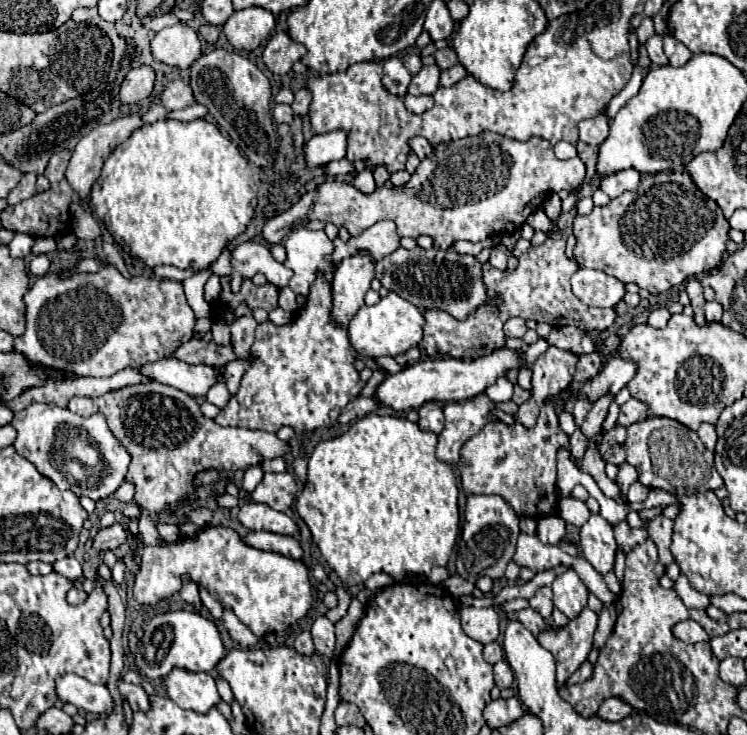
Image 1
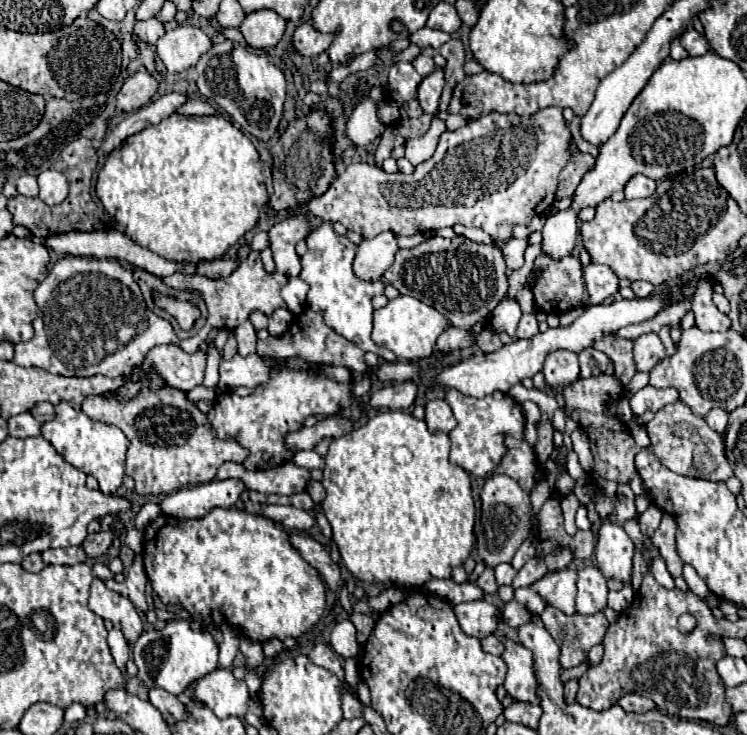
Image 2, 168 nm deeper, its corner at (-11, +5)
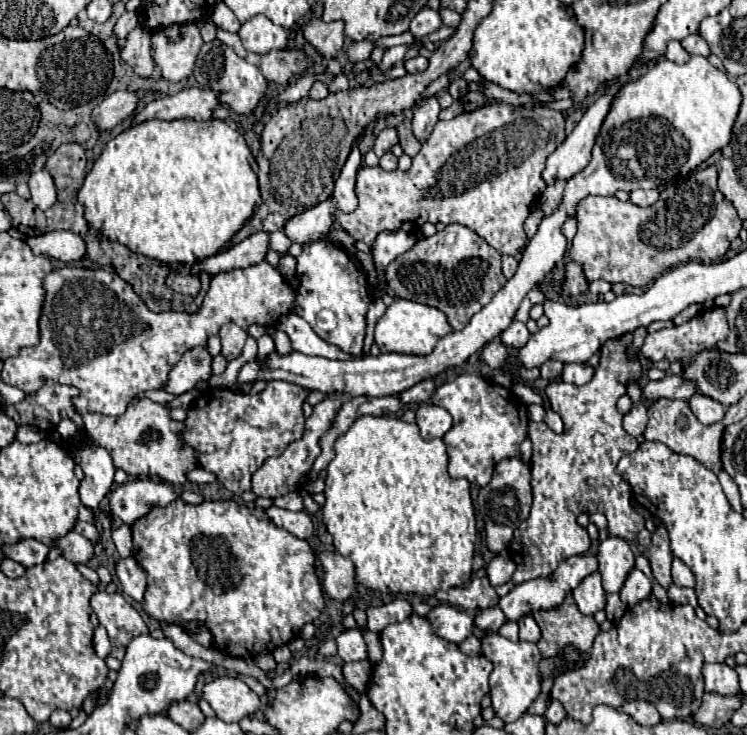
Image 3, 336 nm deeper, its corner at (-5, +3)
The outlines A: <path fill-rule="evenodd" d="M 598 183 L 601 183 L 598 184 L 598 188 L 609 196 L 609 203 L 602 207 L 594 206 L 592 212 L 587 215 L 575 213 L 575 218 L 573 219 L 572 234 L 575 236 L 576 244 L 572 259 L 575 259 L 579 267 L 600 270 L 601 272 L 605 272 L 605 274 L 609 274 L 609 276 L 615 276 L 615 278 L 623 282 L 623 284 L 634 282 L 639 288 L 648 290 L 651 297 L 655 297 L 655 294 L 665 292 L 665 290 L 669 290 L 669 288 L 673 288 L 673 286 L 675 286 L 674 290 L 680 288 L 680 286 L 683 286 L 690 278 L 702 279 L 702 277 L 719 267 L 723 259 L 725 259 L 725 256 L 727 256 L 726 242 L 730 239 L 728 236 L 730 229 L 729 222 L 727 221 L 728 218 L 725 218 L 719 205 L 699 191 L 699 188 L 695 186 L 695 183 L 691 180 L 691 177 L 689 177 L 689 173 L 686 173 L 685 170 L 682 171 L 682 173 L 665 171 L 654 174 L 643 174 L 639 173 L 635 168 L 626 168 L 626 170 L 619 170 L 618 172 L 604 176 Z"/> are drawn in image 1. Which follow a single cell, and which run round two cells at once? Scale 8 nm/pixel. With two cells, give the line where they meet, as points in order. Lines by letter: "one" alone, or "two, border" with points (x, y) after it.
A: two, border (640, 173), (639, 182), (635, 188), (623, 191), (610, 199)

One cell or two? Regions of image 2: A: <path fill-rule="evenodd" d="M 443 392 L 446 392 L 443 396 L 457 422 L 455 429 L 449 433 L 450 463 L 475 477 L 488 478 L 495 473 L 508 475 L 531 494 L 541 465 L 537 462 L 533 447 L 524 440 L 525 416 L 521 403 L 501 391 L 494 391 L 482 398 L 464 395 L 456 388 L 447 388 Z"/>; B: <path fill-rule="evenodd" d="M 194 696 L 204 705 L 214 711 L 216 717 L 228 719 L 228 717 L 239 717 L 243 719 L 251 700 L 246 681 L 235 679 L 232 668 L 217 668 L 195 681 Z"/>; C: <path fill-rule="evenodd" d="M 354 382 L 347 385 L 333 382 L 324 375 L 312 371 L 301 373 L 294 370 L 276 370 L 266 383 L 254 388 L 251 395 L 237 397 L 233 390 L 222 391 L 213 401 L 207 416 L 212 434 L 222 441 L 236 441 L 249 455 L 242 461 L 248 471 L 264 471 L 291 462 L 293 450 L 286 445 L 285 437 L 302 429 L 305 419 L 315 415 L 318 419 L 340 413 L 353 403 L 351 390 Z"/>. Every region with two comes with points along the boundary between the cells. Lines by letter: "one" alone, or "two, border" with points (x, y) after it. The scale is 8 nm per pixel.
A: two, border (523, 440), (509, 436), (504, 441), (507, 450), (499, 464), (492, 471), (493, 473)
B: one
C: one

